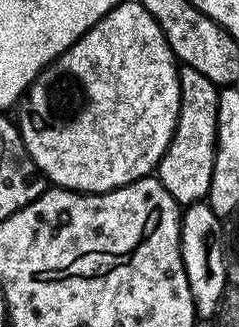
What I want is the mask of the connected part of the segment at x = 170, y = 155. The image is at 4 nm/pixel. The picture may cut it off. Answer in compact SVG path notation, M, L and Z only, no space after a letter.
M183 67L178 73L180 82L180 110L178 125L170 144L156 169L156 180L168 190L179 205L190 206L209 193L214 169L214 150L218 146L218 93L219 85L213 84L204 74Z

